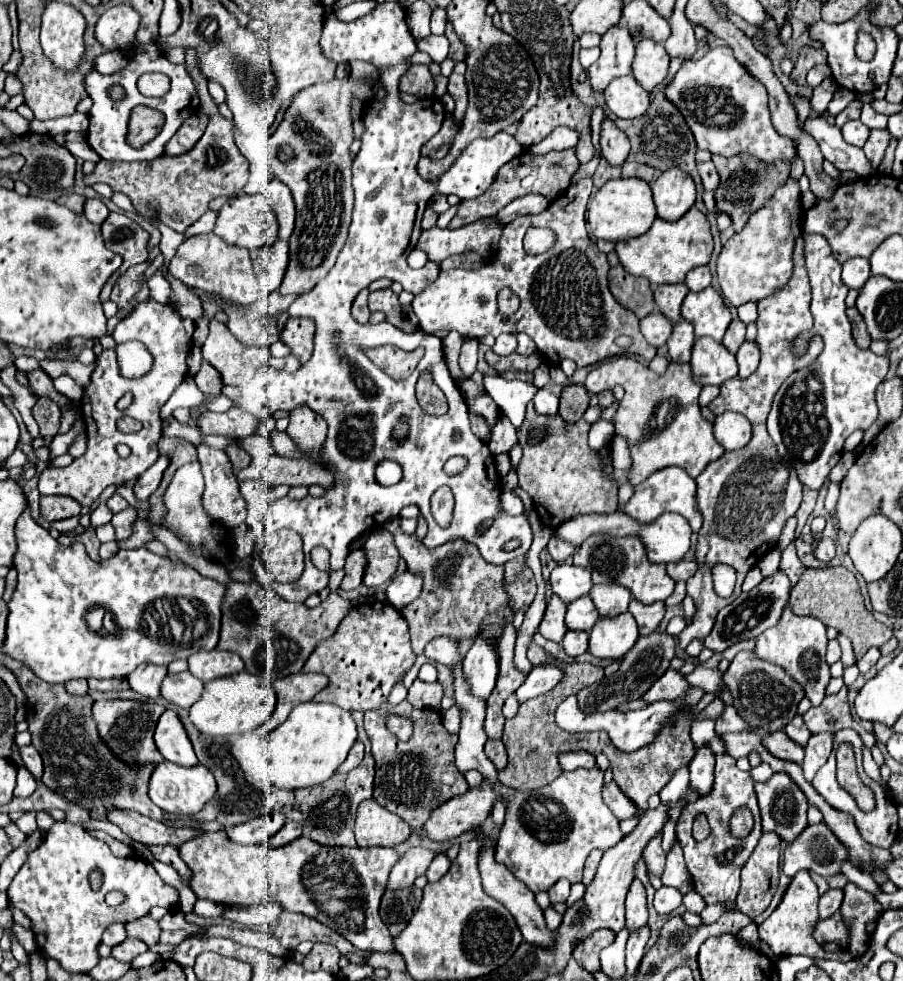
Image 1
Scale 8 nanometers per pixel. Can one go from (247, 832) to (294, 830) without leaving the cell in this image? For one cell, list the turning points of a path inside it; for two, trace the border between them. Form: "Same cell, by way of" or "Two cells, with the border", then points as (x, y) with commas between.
Two cells, with the border (269, 845), (268, 842), (270, 841), (270, 838), (275, 833), (277, 833), (279, 829), (281, 829), (281, 827), (286, 823), (286, 820)

